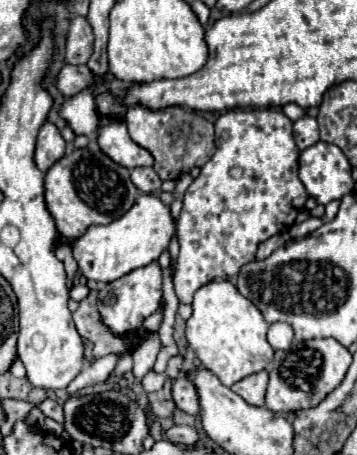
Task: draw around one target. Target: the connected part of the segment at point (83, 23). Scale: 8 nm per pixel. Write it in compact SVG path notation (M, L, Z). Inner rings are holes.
M76 16L70 22L68 38L66 38L66 62L68 64L86 64L88 56L92 56L92 26L88 18Z

